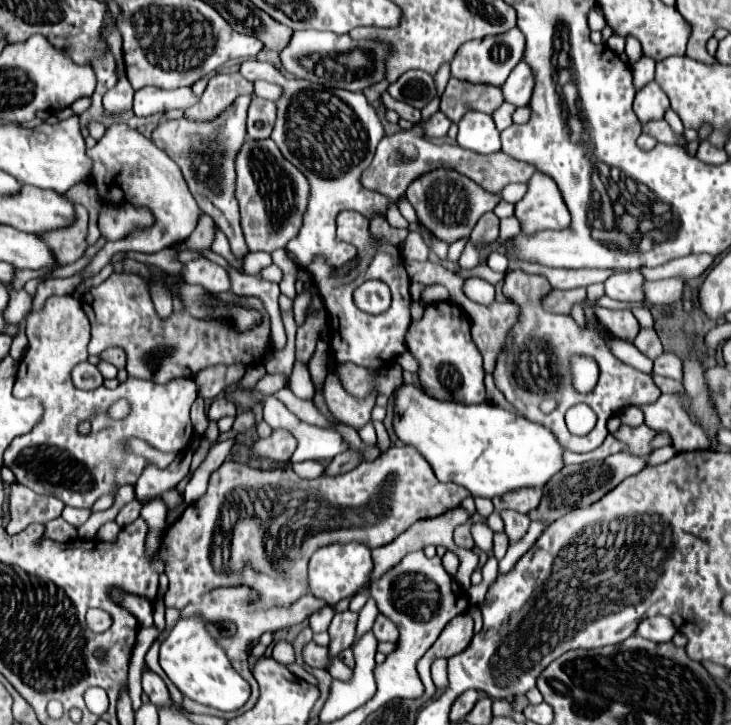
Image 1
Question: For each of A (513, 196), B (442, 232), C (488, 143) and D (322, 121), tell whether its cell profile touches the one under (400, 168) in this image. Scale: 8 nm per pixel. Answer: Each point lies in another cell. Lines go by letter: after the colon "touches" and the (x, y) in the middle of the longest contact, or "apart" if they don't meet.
A: touches (512, 183)
B: touches (456, 173)
C: touches (475, 151)
D: touches (366, 168)

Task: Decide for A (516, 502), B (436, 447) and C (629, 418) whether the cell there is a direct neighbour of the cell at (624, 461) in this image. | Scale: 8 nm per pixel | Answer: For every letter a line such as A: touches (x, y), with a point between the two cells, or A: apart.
A: touches (540, 503)
B: touches (553, 476)
C: apart

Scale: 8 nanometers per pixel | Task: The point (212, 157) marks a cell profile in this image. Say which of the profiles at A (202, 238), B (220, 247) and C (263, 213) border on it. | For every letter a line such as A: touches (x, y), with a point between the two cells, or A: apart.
A: touches (211, 219)
B: touches (229, 246)
C: touches (237, 199)

